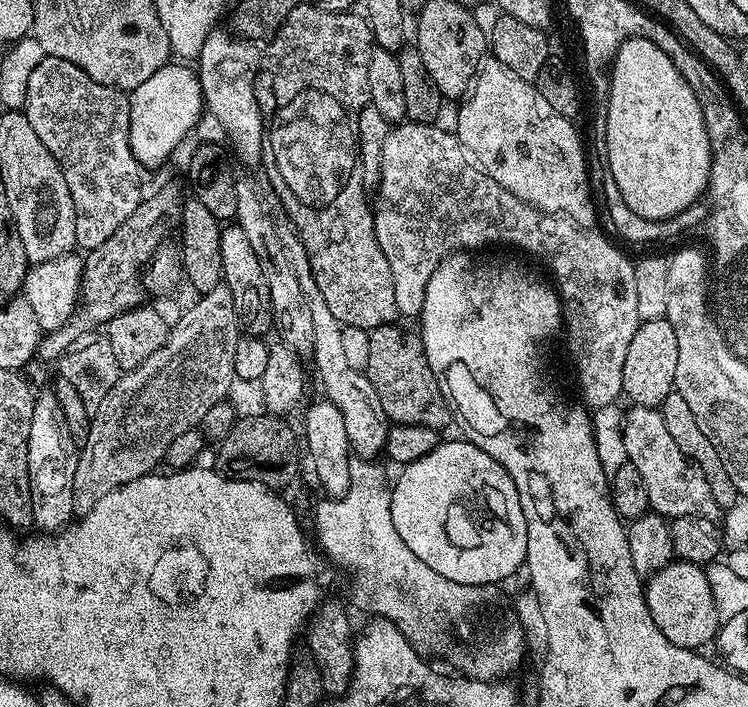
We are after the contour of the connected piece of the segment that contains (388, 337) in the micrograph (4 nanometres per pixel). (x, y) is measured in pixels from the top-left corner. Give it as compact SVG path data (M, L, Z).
M399 323L383 324L369 331L370 362L366 371L370 382L374 390L378 390L382 410L386 410L392 424L430 426L444 430L448 423L453 423L452 408L442 394L442 386L438 386L438 378L434 378L434 370L430 370L420 333L416 330L407 332L400 327Z

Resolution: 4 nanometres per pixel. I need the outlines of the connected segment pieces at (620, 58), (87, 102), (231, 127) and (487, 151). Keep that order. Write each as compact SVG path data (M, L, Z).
M630 37L622 42L606 80L606 109L606 166L614 174L626 206L647 220L667 220L705 195L711 170L711 146L702 109L674 62L654 42L642 37Z
M44 55L30 74L23 114L62 166L74 198L77 245L84 250L102 246L138 210L142 199L142 169L130 150L128 92L94 82L74 62Z
M214 30L202 42L198 57L198 75L204 95L204 106L216 115L224 127L228 140L236 144L236 152L244 164L256 164L266 152L264 115L256 97L256 75L260 72L261 49L251 40L245 40L231 31Z
M495 58L485 59L460 106L456 112L454 135L474 150L474 158L478 158L484 173L494 178L498 186L510 190L510 194L522 198L522 202L539 208L545 214L567 216L582 228L591 229L595 225L592 223L596 220L597 205L590 191L590 168L587 163L584 165L584 148L572 125L575 123L569 117L558 114L558 110L542 98L533 81L518 78L510 66L502 66L502 62Z

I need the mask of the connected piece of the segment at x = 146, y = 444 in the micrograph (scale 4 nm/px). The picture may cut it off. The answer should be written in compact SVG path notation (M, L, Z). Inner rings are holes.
M221 282L214 290L203 293L197 304L192 304L184 312L177 324L171 325L168 341L142 363L123 373L114 382L110 394L96 409L91 417L92 425L88 436L82 441L78 471L74 473L74 506L76 512L91 512L92 507L106 494L118 490L126 482L149 475L168 455L168 448L186 430L199 428L203 416L218 402L229 395L236 380L234 374L234 354L242 338L240 316L234 310L234 298L227 284Z

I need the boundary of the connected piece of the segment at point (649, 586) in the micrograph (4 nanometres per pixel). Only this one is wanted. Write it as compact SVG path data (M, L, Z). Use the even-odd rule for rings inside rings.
M685 560L665 565L662 570L647 577L644 597L650 618L654 618L654 626L658 626L658 630L662 630L674 646L700 650L703 644L711 645L715 641L722 621L718 618L714 594L710 594L710 582L706 582L701 565L687 564Z

